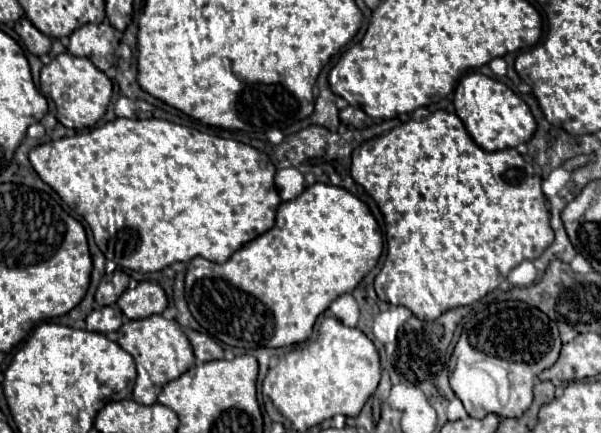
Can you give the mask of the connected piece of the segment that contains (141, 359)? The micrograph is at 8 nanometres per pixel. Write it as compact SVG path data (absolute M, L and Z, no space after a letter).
M151 315L137 321L125 321L121 329L117 331L119 339L117 343L131 353L131 357L137 363L137 381L133 389L133 399L143 405L157 403L157 397L161 389L171 381L183 375L189 367L195 365L195 355L191 349L191 343L177 321L165 319L163 315Z

